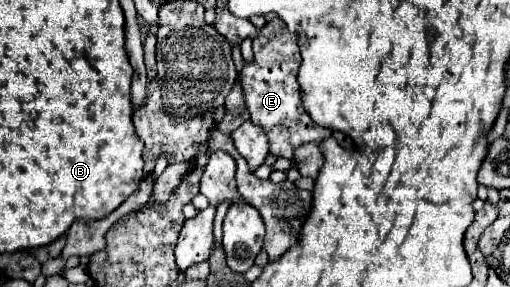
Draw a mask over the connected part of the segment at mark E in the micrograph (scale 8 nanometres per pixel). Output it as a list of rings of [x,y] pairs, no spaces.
[[[269,17],[265,27],[253,39],[253,53],[255,53],[253,63],[243,65],[241,85],[245,91],[247,107],[251,111],[251,121],[265,129],[269,137],[271,153],[277,157],[293,159],[293,153],[299,145],[309,141],[323,141],[325,137],[331,137],[333,131],[313,123],[313,119],[307,115],[307,111],[301,105],[301,93],[297,83],[297,69],[301,61],[297,35],[289,33],[281,19]]]

